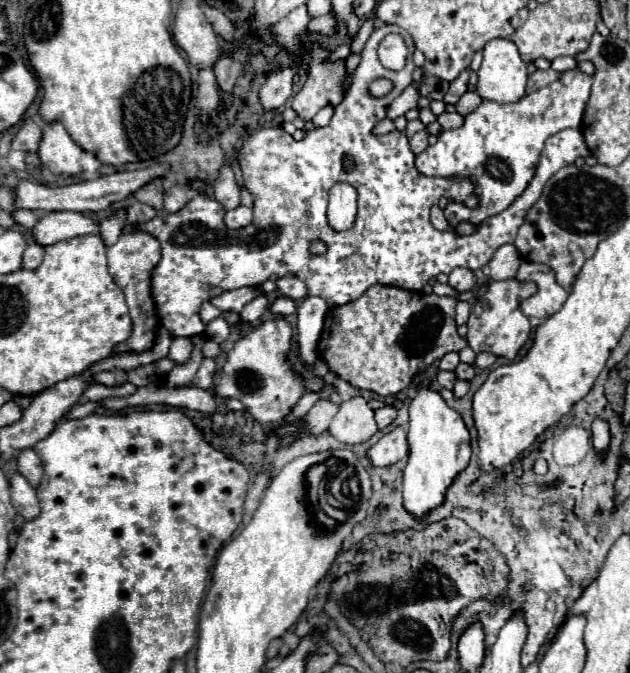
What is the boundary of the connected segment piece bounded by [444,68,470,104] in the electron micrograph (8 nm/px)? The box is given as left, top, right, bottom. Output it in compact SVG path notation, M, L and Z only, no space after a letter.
M466 68L464 72L460 72L460 76L454 82L450 82L450 90L444 96L446 104L456 104L458 98L468 90L468 76L470 76L470 70Z

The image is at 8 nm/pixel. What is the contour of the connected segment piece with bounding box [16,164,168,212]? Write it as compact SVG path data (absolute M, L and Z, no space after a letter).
M154 164L150 168L142 168L142 170L134 170L134 172L114 172L110 176L100 176L96 180L78 182L78 184L62 186L62 188L52 188L52 186L44 186L44 184L34 184L34 182L22 180L18 184L18 188L16 188L16 206L18 208L26 208L26 210L46 210L46 212L52 212L52 210L98 212L98 210L106 210L114 202L120 202L120 200L128 198L140 186L148 184L154 178L160 178L166 170L168 170L166 164Z

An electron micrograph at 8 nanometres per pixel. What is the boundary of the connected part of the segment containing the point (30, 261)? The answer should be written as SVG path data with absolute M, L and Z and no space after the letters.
M30 244L24 252L24 264L22 266L26 270L36 270L42 260L44 260L44 248L40 244Z

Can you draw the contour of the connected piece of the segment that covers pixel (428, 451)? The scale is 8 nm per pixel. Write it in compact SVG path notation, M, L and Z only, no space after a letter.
M420 384L410 402L410 456L404 468L404 508L422 516L444 502L446 488L470 462L470 434L462 416L450 408L438 390Z

